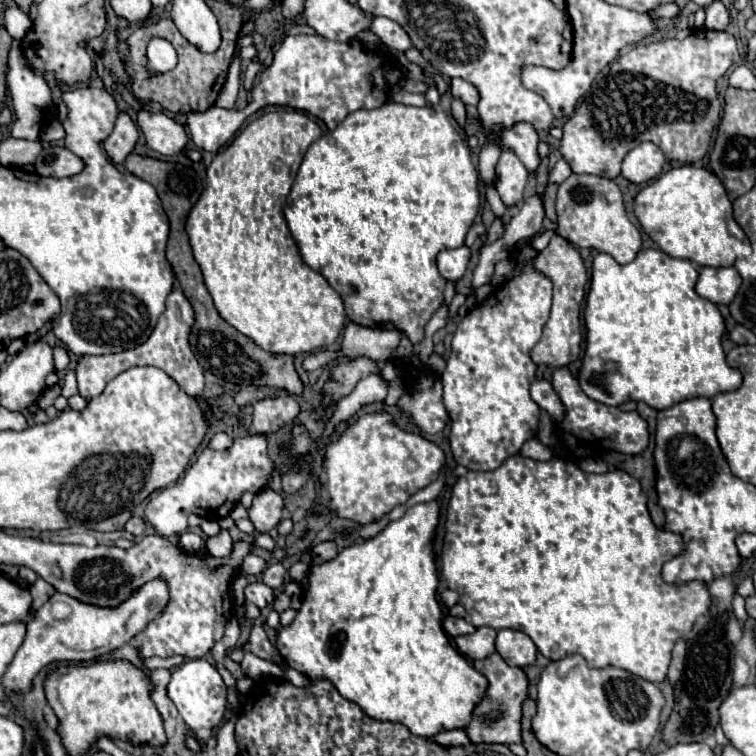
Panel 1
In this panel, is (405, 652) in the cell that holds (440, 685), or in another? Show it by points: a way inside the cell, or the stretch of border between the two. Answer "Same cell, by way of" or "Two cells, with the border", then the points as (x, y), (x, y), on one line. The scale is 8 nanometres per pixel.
Same cell, by way of (419, 672)

